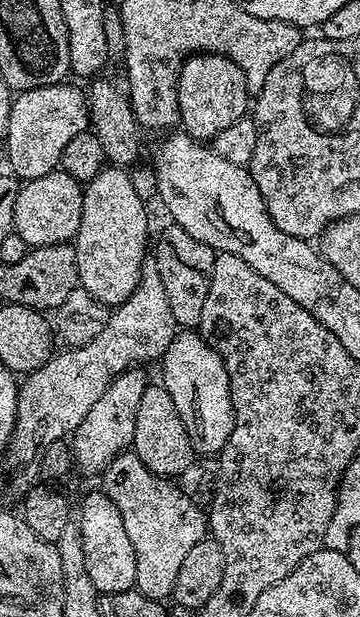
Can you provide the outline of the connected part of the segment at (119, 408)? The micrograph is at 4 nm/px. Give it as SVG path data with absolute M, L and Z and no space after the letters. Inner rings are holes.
M141 367L130 368L116 377L110 383L108 390L100 394L96 406L88 410L84 422L72 434L72 447L74 450L74 462L80 469L86 472L101 474L106 467L121 452L127 451L134 443L134 431L136 430L136 409L140 407L140 398L148 386L148 379Z

